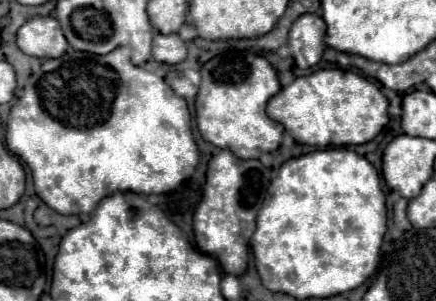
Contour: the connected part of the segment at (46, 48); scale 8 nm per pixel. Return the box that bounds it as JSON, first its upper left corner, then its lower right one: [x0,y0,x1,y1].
[17,17,67,57]

